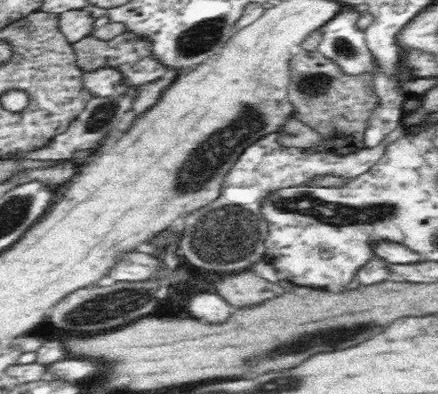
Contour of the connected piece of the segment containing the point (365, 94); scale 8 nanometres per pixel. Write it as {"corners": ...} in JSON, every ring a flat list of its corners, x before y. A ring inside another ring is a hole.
{"corners":[[302,51,300,55,292,57,290,75,292,79,288,85,288,97,294,105,294,119,328,137,328,149,308,149,304,153,324,151,328,155,350,155,360,151,364,131,370,125,370,117,380,107,380,97,376,95,372,77,346,77,332,61,322,57,320,51]]}

